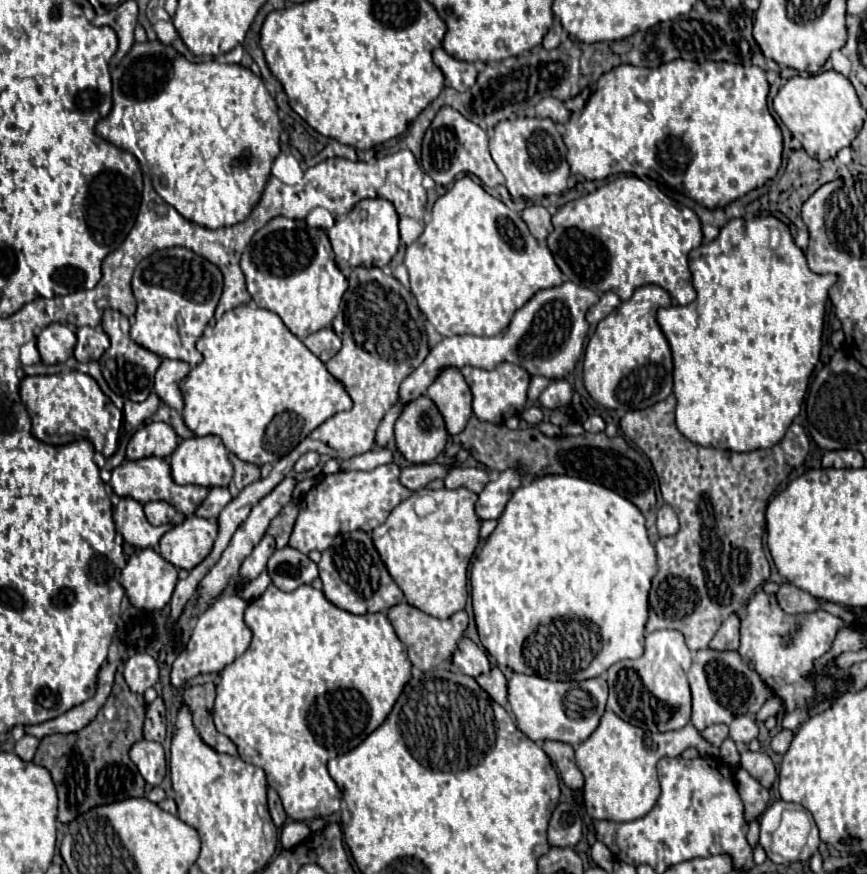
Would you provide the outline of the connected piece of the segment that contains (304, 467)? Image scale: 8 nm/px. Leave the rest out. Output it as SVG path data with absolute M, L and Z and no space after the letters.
M306 452L306 454L302 454L300 456L300 460L294 464L294 472L310 472L310 470L314 470L316 466L318 466L318 462L320 462L320 456L316 454L316 452Z

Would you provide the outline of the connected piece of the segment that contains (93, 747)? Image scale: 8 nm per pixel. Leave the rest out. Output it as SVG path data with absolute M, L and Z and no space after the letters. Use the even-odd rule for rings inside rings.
M118 668L114 676L112 694L108 696L102 710L96 718L86 724L82 730L74 734L52 734L40 740L34 762L48 768L54 784L58 788L58 820L68 824L80 812L90 810L92 806L110 804L116 800L138 798L144 794L146 782L138 774L138 768L130 760L130 748L142 740L142 726L144 726L144 710L146 702L142 694L130 692L124 684L122 670ZM112 710L112 712L108 712Z

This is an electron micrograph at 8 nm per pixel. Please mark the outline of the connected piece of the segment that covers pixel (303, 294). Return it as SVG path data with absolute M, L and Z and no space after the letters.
M284 216L272 218L252 236L252 242L242 254L240 268L246 276L252 300L260 308L276 312L300 340L334 320L342 294L348 288L346 276L334 262L326 232L306 226L304 220Z

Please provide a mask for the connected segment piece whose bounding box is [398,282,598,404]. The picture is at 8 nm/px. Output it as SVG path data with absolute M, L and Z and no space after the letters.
M564 282L556 288L538 290L522 308L516 310L510 326L496 336L452 336L444 338L438 346L430 350L422 366L418 366L402 384L398 404L408 404L418 396L426 394L426 388L434 382L438 372L446 366L476 366L484 370L492 370L502 362L510 362L522 366L530 374L546 376L546 378L564 378L570 374L582 356L584 338L588 334L586 312L590 306L598 302L598 296L584 286L574 282Z

